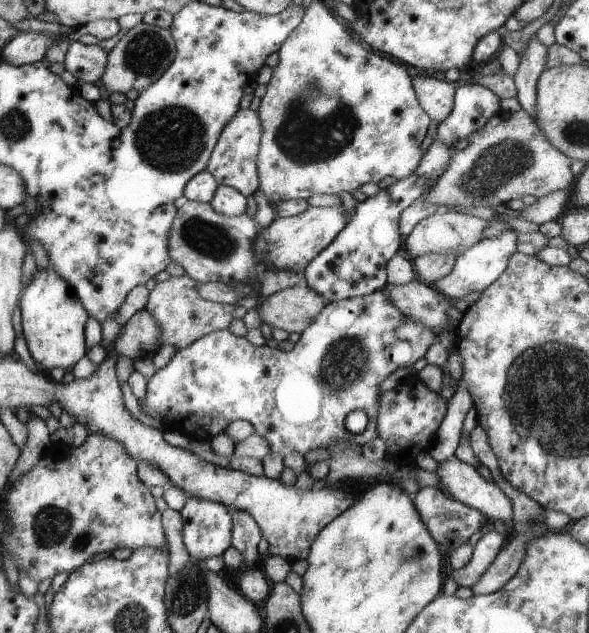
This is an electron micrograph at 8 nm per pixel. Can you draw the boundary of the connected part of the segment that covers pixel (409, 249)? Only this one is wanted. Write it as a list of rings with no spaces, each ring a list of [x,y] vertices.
[[[443,207],[437,208],[432,215],[426,216],[417,222],[406,236],[405,246],[401,250],[412,262],[419,255],[427,253],[447,253],[457,258],[463,251],[481,240],[484,226],[487,226],[487,222],[483,219],[463,213],[446,211]]]

